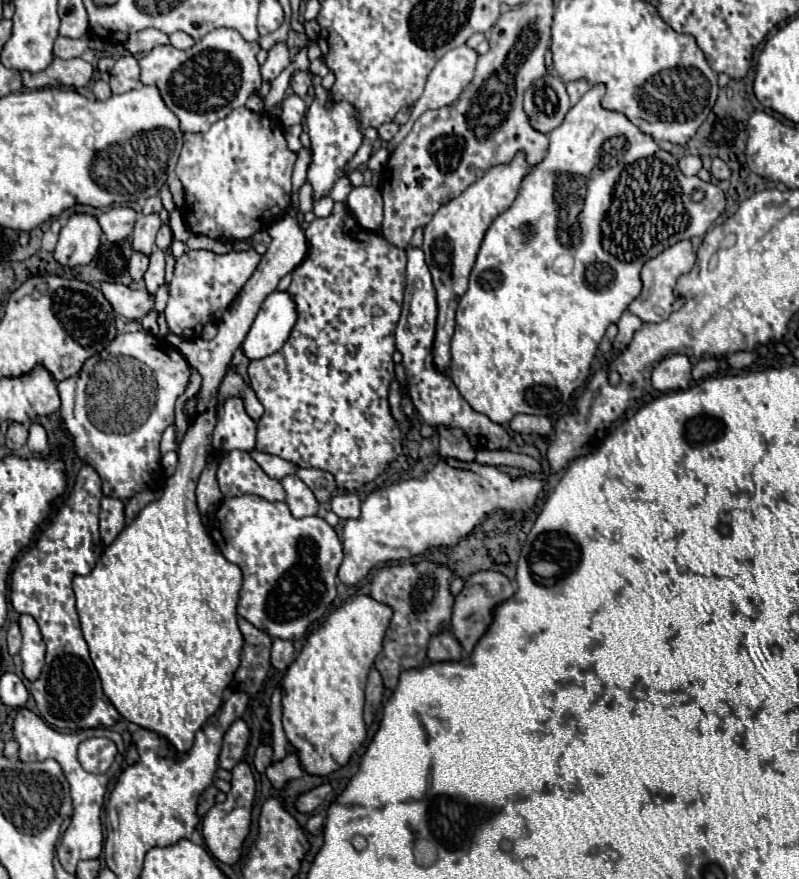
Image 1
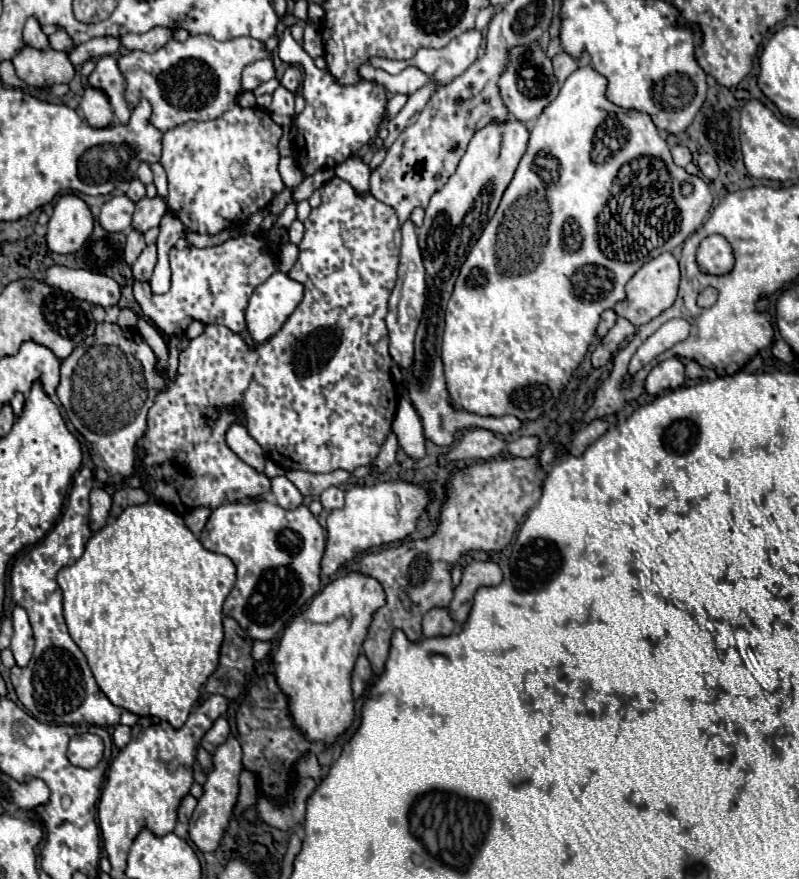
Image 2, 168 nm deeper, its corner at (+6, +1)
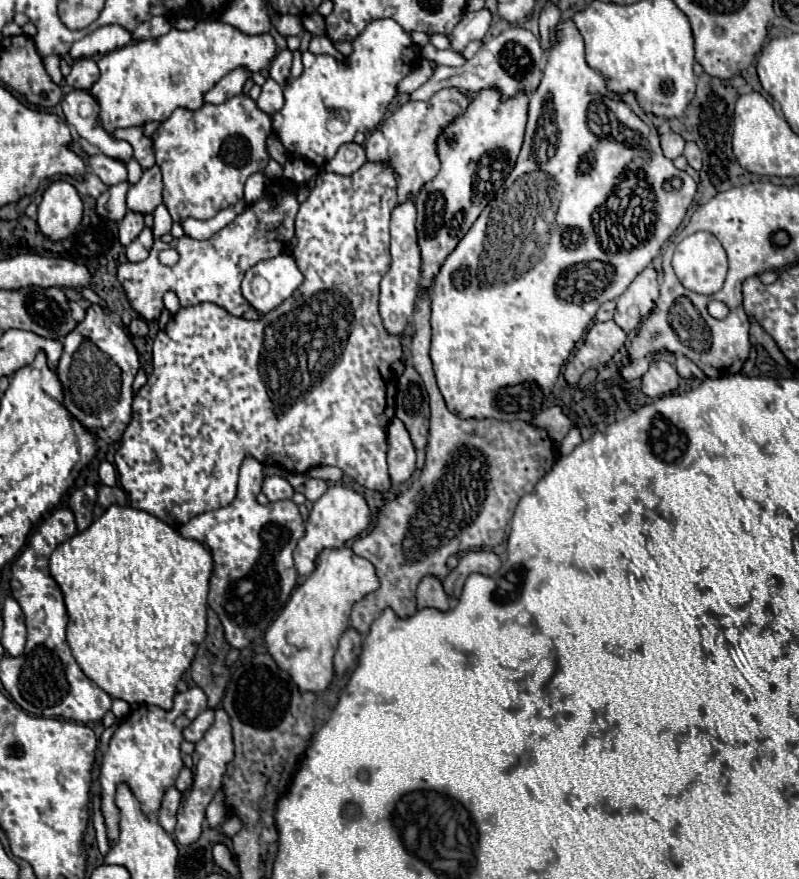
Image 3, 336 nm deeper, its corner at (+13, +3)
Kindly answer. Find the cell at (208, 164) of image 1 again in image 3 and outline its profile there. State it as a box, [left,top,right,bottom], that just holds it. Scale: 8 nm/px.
[153,95,273,223]

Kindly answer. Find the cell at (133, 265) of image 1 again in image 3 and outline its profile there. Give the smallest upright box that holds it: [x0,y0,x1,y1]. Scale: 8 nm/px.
[119,211,143,247]

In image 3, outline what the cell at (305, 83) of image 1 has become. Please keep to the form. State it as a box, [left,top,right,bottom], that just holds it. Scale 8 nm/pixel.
[269,49,293,85]

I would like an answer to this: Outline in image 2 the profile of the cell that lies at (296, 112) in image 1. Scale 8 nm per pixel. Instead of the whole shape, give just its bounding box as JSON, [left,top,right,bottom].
[268,85,294,127]

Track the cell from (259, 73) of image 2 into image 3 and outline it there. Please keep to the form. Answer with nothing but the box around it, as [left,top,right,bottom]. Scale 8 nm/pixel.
[205,69,251,105]

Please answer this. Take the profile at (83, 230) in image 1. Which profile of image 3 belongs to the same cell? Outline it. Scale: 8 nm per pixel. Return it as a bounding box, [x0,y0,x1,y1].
[37,181,83,243]

